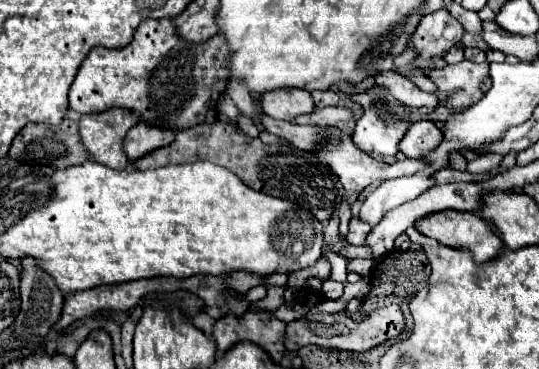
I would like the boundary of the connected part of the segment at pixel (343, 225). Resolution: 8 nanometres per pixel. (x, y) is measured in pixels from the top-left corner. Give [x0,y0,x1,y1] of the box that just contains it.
[338,196,352,239]

